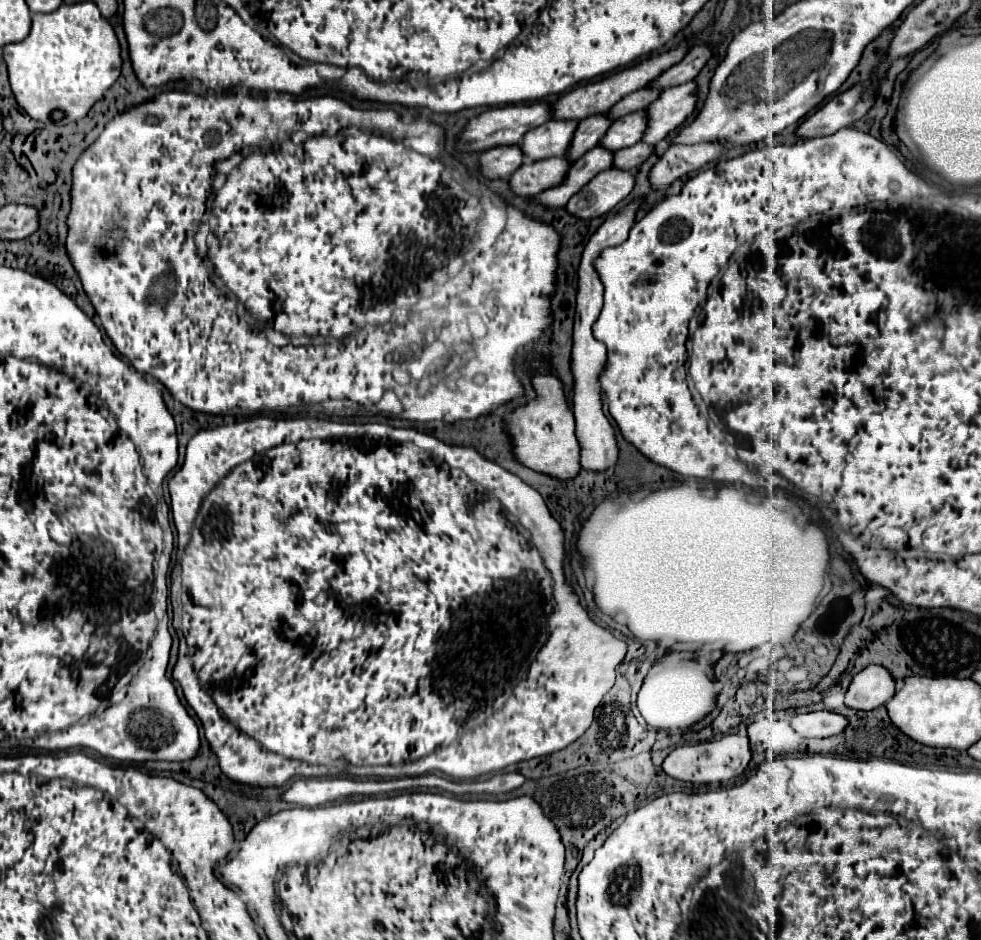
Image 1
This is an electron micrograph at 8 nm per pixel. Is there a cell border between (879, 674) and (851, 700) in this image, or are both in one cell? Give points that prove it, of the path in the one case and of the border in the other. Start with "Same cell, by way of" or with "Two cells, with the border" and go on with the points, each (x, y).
Same cell, by way of (861, 685)

